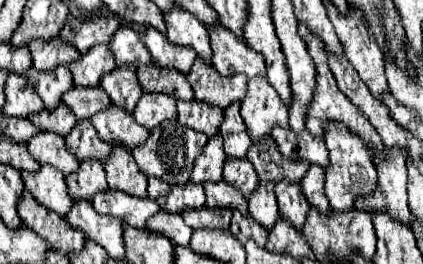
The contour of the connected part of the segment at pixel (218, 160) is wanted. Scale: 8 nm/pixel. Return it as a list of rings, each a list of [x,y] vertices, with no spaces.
[[[211,137],[209,143],[203,147],[203,153],[197,157],[191,181],[195,183],[219,183],[223,179],[223,163],[225,163],[225,153],[223,153],[223,137]]]

